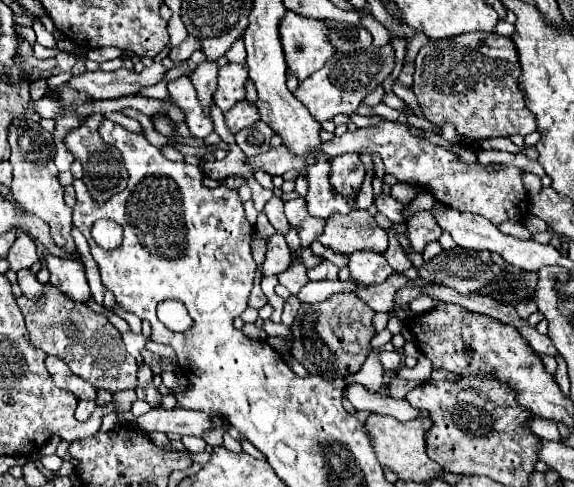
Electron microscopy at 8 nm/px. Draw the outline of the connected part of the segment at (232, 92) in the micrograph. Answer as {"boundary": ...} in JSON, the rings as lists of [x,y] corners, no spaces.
{"boundary":[[[229,62],[219,68],[219,88],[213,94],[213,98],[223,112],[229,112],[239,100],[245,98],[247,74],[249,74],[247,64]]]}

